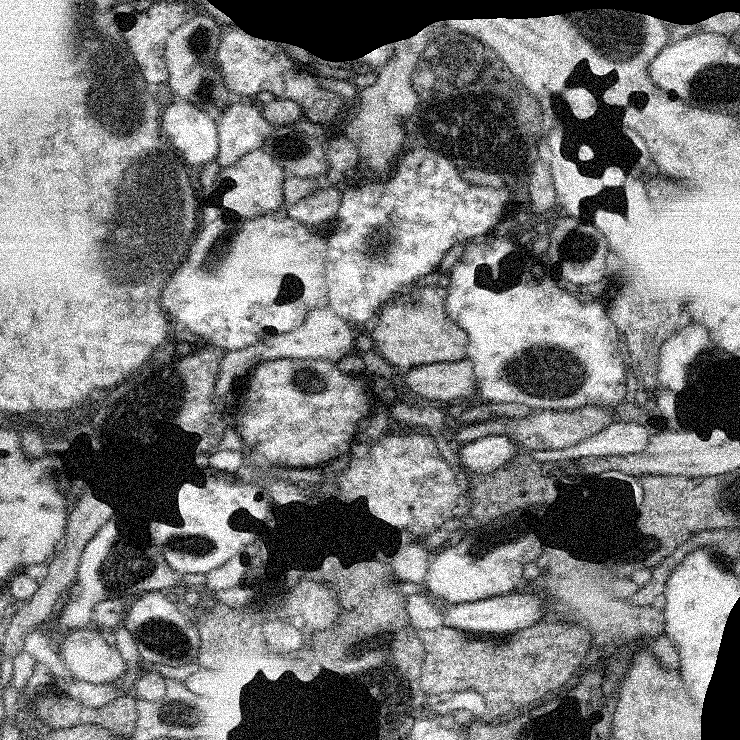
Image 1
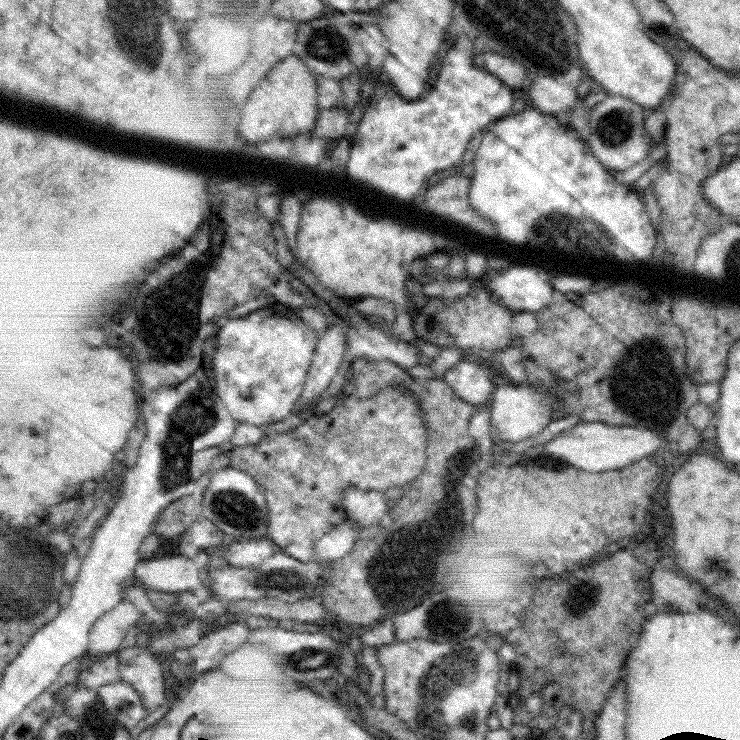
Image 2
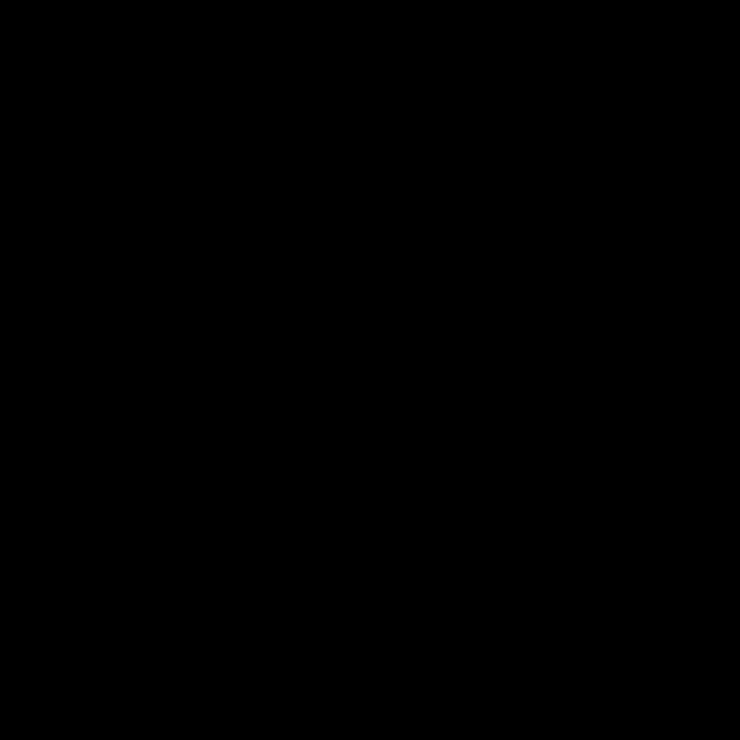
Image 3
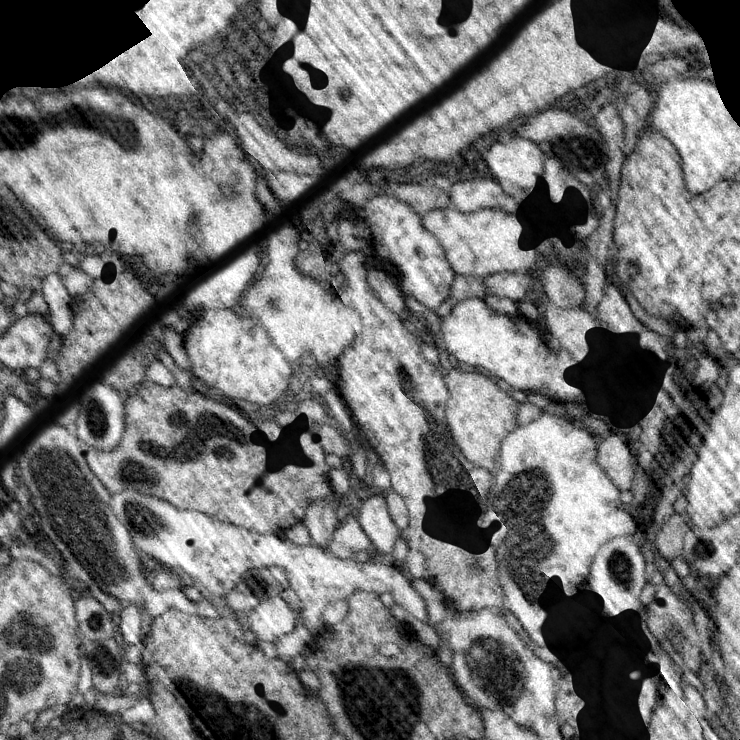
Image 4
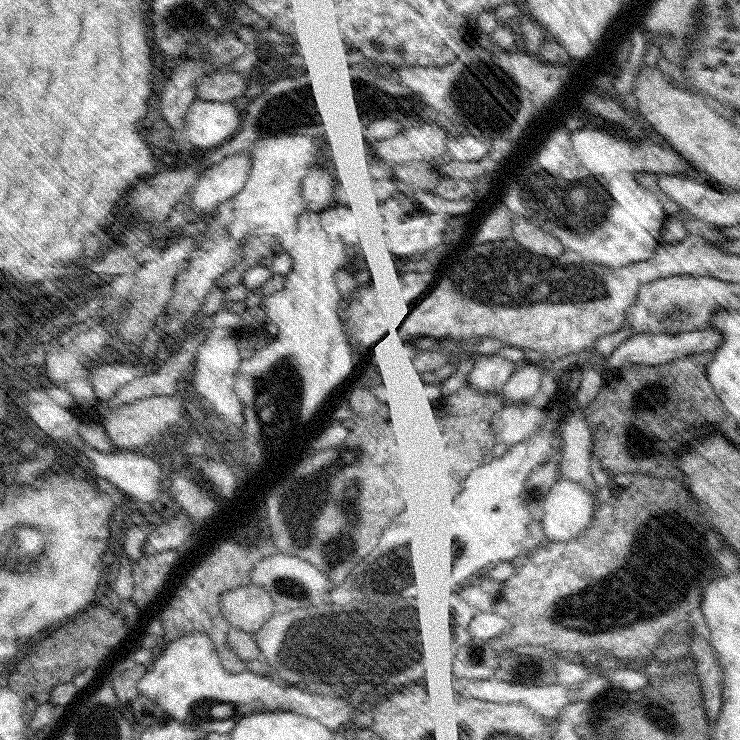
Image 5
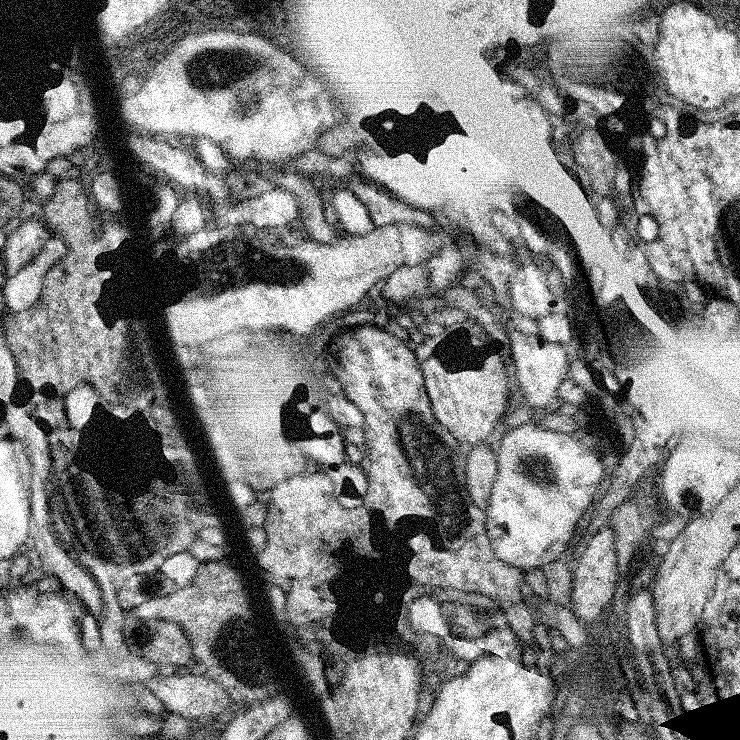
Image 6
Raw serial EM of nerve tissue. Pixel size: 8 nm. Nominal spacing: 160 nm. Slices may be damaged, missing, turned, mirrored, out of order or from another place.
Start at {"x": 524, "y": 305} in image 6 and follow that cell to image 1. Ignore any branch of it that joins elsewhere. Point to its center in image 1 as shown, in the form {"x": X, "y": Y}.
{"x": 378, "y": 132}

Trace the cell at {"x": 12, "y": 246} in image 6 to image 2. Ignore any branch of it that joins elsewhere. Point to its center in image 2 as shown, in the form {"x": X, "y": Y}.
{"x": 140, "y": 669}

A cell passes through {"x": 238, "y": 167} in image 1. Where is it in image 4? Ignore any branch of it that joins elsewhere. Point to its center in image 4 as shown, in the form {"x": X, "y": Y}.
{"x": 489, "y": 241}

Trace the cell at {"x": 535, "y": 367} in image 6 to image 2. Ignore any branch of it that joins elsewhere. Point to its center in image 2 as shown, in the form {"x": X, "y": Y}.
{"x": 568, "y": 227}

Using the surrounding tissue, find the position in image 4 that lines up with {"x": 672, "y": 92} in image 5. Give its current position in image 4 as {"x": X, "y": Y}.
{"x": 696, "y": 614}

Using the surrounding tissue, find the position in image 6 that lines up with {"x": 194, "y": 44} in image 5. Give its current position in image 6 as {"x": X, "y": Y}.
{"x": 595, "y": 80}

